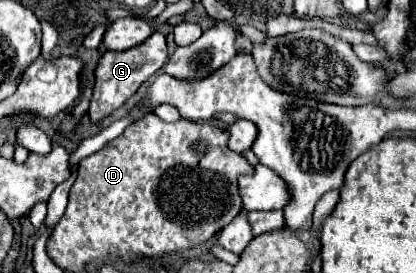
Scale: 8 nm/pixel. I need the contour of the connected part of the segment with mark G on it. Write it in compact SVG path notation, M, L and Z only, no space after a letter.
M154 31L144 43L128 49L128 51L106 51L98 63L96 69L96 83L94 83L94 93L90 99L90 119L92 123L102 121L108 117L112 111L116 111L128 97L132 97L138 87L148 81L156 71L160 71L168 61L168 51L166 51L166 37L160 31Z

